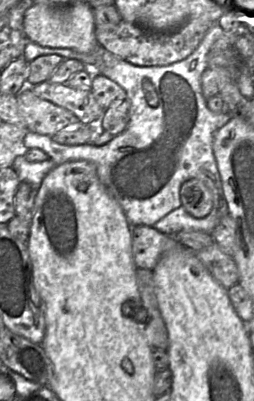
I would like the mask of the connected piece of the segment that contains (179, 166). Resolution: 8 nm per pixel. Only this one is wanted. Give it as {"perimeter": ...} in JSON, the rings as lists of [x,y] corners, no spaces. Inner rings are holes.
{"perimeter":[[[218,22],[214,23],[209,28],[204,38],[202,39],[202,41],[200,42],[200,44],[198,45],[198,47],[195,49],[195,51],[192,54],[190,54],[188,57],[186,57],[183,60],[180,60],[178,62],[175,62],[166,66],[137,66],[116,57],[114,54],[107,51],[102,46],[99,48],[97,56],[93,58],[91,56],[76,52],[71,49],[48,48],[48,47],[44,47],[33,42],[28,42],[21,59],[26,60],[29,64],[31,64],[34,61],[39,61],[47,57],[60,57],[60,58],[65,59],[66,61],[79,60],[83,63],[86,63],[88,66],[90,66],[90,64],[96,63],[97,67],[100,68],[101,73],[103,73],[105,76],[107,76],[111,80],[117,82],[119,85],[121,85],[125,89],[127,93],[126,98],[130,100],[131,105],[132,105],[132,110],[131,110],[130,120],[128,124],[126,125],[126,127],[119,133],[111,136],[111,139],[104,144],[96,145],[91,142],[87,142],[83,144],[73,144],[73,145],[61,144],[54,141],[52,139],[52,136],[27,132],[23,140],[24,145],[28,149],[37,148],[37,149],[42,150],[44,153],[48,155],[48,157],[54,162],[54,165],[56,166],[60,165],[62,161],[63,163],[65,163],[68,161],[85,160],[85,161],[89,161],[93,163],[96,166],[97,174],[100,181],[102,182],[102,184],[104,185],[108,193],[121,206],[129,225],[132,223],[133,225],[137,225],[137,226],[138,225],[153,226],[159,232],[162,232],[170,236],[174,236],[180,231],[202,231],[202,232],[211,234],[213,230],[215,229],[215,227],[217,226],[217,224],[219,223],[219,221],[221,220],[221,218],[229,214],[228,204],[224,196],[222,181],[221,181],[221,177],[219,174],[217,162],[216,162],[214,151],[213,151],[213,141],[214,141],[214,136],[216,132],[229,121],[231,114],[226,113],[226,112],[213,112],[208,108],[207,100],[205,99],[202,93],[201,75],[205,71],[205,69],[208,68],[208,55],[211,50],[211,47],[216,42],[216,40],[222,36],[223,33],[224,33],[224,30],[221,28]],[[190,179],[200,179],[201,181],[203,181],[212,194],[212,197],[213,197],[212,210],[204,218],[194,218],[185,210],[184,207],[181,206],[182,203],[180,199],[180,188],[184,182]]]}

